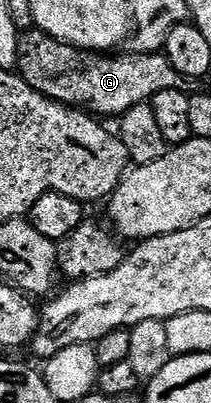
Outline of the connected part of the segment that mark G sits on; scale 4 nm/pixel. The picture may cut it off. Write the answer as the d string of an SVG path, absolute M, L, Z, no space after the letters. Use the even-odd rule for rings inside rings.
M28 30L18 39L16 68L18 75L31 88L38 90L50 100L79 108L97 117L119 118L130 106L147 104L162 90L182 90L191 93L193 81L187 80L174 66L170 66L167 56L160 52L132 52L128 56L120 54L97 54L76 48L73 44L63 44L50 34L39 30Z

